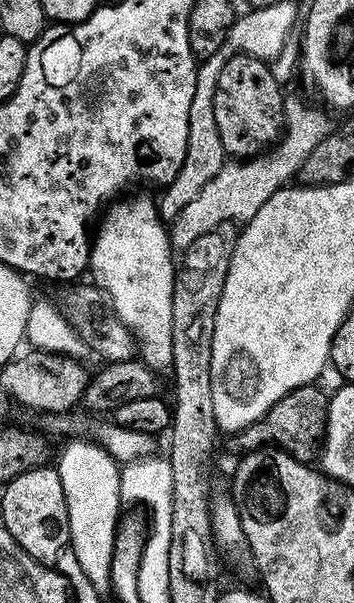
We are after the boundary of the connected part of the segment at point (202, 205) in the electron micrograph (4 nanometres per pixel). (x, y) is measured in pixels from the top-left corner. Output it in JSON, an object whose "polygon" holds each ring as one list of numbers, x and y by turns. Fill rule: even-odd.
{"polygon":[[285,98,283,100,284,132,278,143,271,148,268,154,263,153,259,156,253,156,251,159,230,159,223,162,220,170,209,176,205,180,206,184,183,205,182,212,179,213,178,220,174,223,174,228,171,226,168,231,171,244,175,248,185,249,192,245,192,241,196,241,196,237,206,235,210,231,216,231,223,225,233,223,232,221,245,223,254,217,260,211,260,206,264,205,269,197,289,184,293,180,291,178,301,172,308,157,314,154,316,145,335,132,336,123,334,127,333,121,325,115,327,112,322,111,319,111,314,105,304,105,300,99]]}

